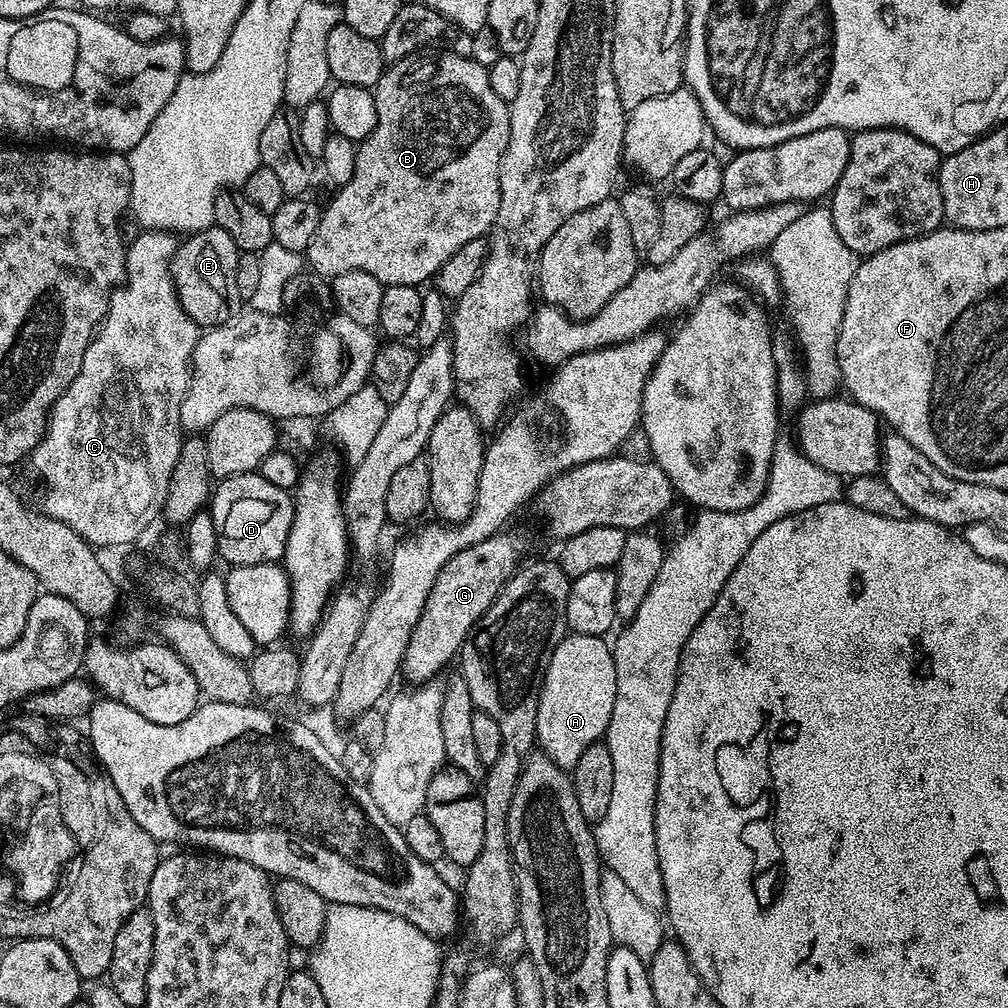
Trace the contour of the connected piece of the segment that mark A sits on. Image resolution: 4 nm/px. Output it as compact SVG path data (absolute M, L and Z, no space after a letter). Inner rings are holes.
M565 634L554 650L540 687L538 718L536 719L536 744L559 768L571 770L578 758L592 743L607 733L616 697L616 671L609 641L603 636Z

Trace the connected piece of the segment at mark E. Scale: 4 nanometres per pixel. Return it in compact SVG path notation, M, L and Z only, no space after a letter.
M213 226L191 233L185 240L188 241L185 244L183 241L171 258L172 281L182 310L186 310L189 318L204 330L235 320L242 311L238 281L234 278L241 254L241 249L236 248L237 237Z

